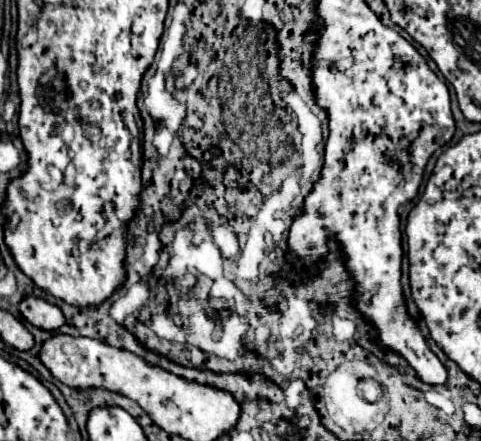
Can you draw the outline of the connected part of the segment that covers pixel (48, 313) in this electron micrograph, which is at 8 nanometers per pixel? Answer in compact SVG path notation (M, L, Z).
M24 297L20 301L20 313L22 317L32 323L34 327L46 329L46 331L56 331L60 325L64 325L64 315L56 305L46 303L44 299L38 297Z

